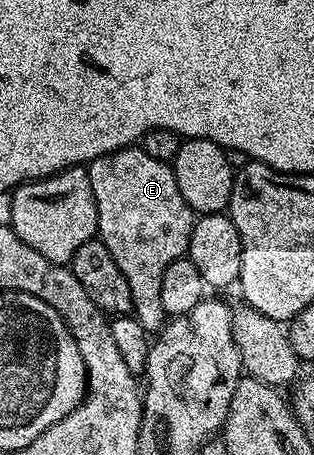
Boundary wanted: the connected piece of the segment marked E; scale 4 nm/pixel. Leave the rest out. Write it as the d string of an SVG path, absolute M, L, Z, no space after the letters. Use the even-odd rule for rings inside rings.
M137 145L100 156L89 163L88 169L98 209L97 237L116 260L116 268L124 272L124 280L128 280L132 317L148 335L157 335L168 321L160 293L164 272L168 264L187 257L196 221L194 209L180 196L173 165L148 156Z

